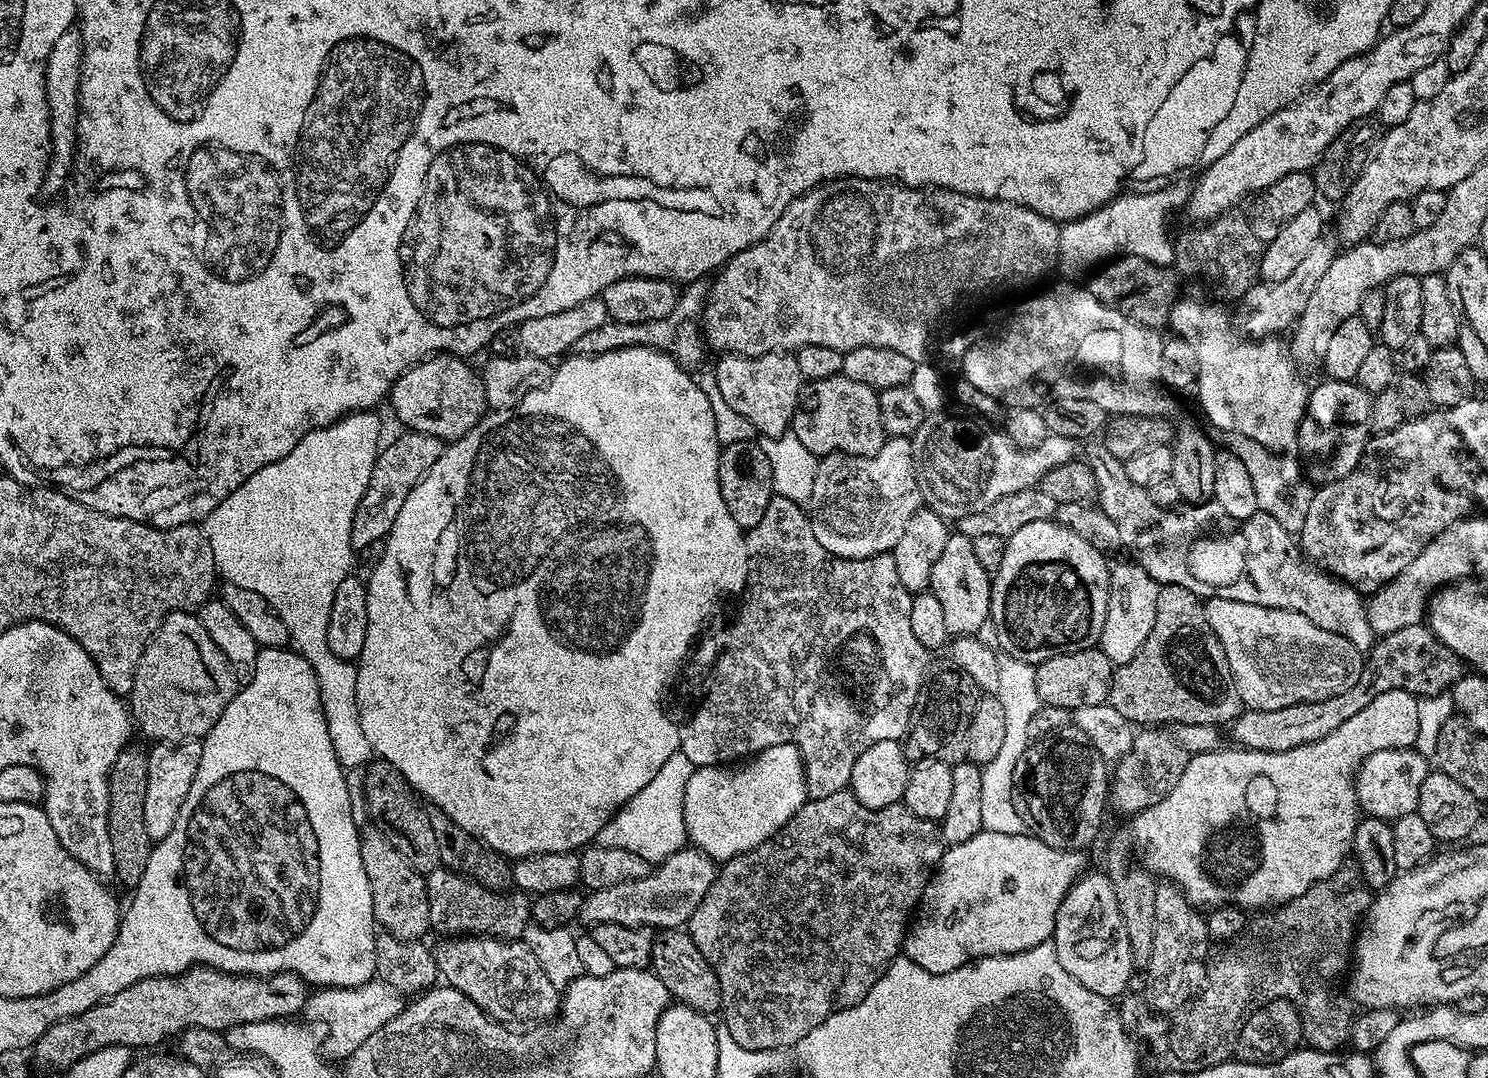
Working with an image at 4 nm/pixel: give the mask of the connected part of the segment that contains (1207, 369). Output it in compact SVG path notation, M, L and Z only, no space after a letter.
M1184 298L1177 299L1172 312L1168 316L1168 324L1173 328L1172 332L1177 337L1184 337L1187 340L1193 341L1197 348L1198 358L1200 359L1200 371L1197 374L1196 382L1194 385L1195 391L1200 391L1200 408L1204 411L1204 416L1216 428L1221 428L1221 433L1237 432L1239 435L1246 435L1248 438L1254 439L1255 442L1261 443L1262 446L1271 449L1275 453L1287 453L1287 448L1290 450L1296 448L1296 435L1300 429L1300 420L1304 416L1304 407L1308 404L1308 394L1310 391L1309 385L1304 385L1302 377L1296 374L1298 366L1292 358L1289 345L1284 344L1283 339L1280 338L1240 338L1237 342L1234 337L1228 336L1228 324L1230 328L1230 320L1224 317L1224 312L1216 304L1203 304L1200 300L1184 300Z

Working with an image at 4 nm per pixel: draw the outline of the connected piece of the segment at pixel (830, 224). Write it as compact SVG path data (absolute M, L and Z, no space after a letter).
M842 176L838 180L827 181L819 184L817 188L811 188L808 192L803 192L797 200L790 202L790 206L786 206L786 210L778 218L778 222L774 222L774 226L768 231L768 235L764 239L759 240L754 246L742 250L737 256L731 256L728 263L715 273L714 279L716 281L714 279L711 281L702 309L702 331L704 338L707 347L711 351L713 348L716 354L735 354L737 356L761 356L767 352L786 352L792 354L809 344L810 346L830 346L830 350L838 350L843 353L854 350L858 346L882 346L890 350L898 350L898 354L906 354L906 358L910 358L914 362L932 362L935 360L959 361L967 354L968 349L972 347L974 343L972 327L983 318L984 312L990 311L995 304L1002 303L1007 296L1012 296L1015 292L1022 291L1027 284L1034 283L1043 272L1051 270L1052 263L1057 263L1060 254L1060 229L1061 225L1057 221L1046 218L1026 206L1011 204L1005 200L987 200L981 196L967 196L961 192L951 192L949 188L910 188L907 184L897 184L890 180L867 180L866 178L858 178L857 176Z

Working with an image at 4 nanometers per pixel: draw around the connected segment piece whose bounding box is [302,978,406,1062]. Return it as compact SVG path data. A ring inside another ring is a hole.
M373 978L353 988L320 988L313 991L302 1016L305 1021L313 1020L308 1022L321 1024L328 1031L322 1036L323 1055L329 1061L343 1062L350 1054L354 1054L354 1050L358 1050L358 1046L362 1046L362 1042L366 1042L366 1038L370 1038L370 1034L374 1034L374 1030L382 1030L390 1018L397 1016L405 1003L405 997L394 990L394 986L386 986L386 982Z

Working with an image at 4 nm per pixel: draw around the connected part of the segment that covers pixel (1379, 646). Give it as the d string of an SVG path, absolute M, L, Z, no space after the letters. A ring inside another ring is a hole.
M1423 623L1414 626L1402 626L1402 630L1394 630L1390 634L1380 636L1376 643L1368 649L1364 656L1362 674L1358 674L1358 682L1350 686L1350 690L1342 690L1342 694L1334 694L1334 698L1300 698L1297 704L1284 704L1281 708L1272 708L1269 712L1265 710L1245 710L1232 721L1230 731L1237 745L1247 748L1250 752L1285 752L1294 750L1303 744L1313 744L1326 734L1334 734L1342 722L1350 722L1358 710L1366 710L1374 698L1380 694L1386 694L1390 690L1406 690L1411 696L1417 698L1422 696L1433 696L1439 692L1447 692L1453 684L1460 681L1460 677L1465 675L1466 665L1460 657L1452 651L1441 640L1429 630Z

